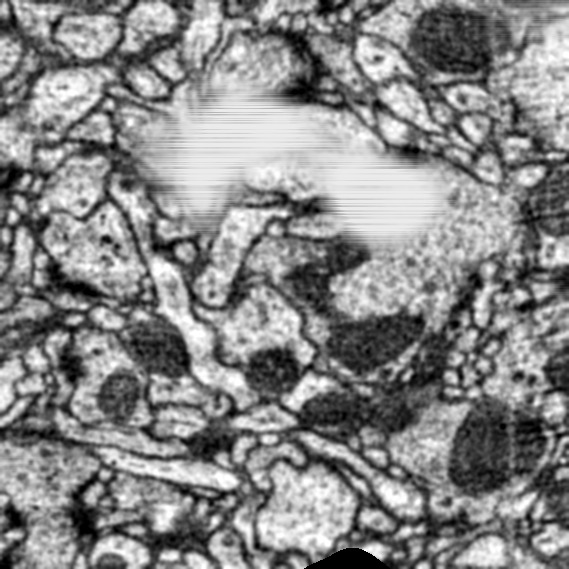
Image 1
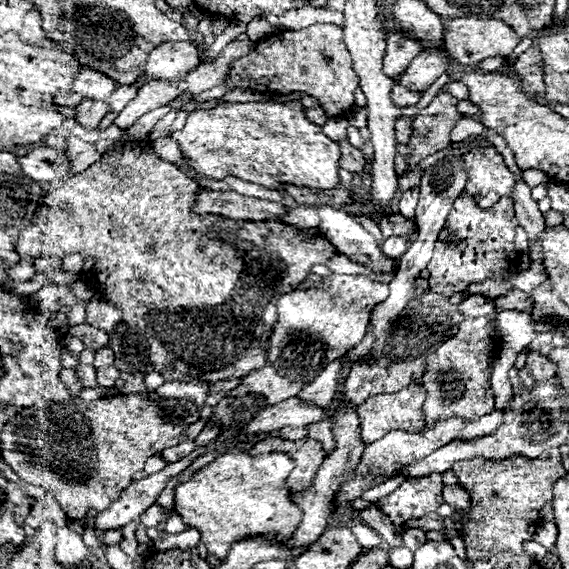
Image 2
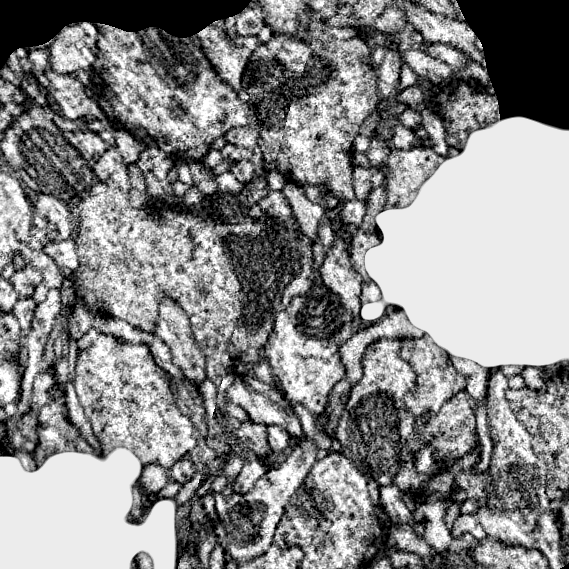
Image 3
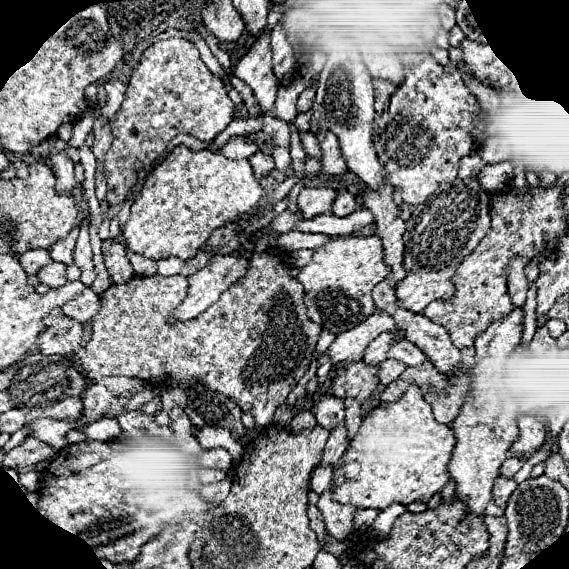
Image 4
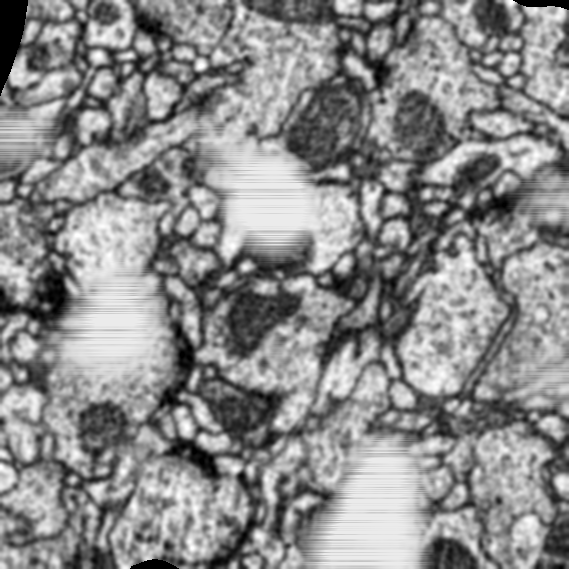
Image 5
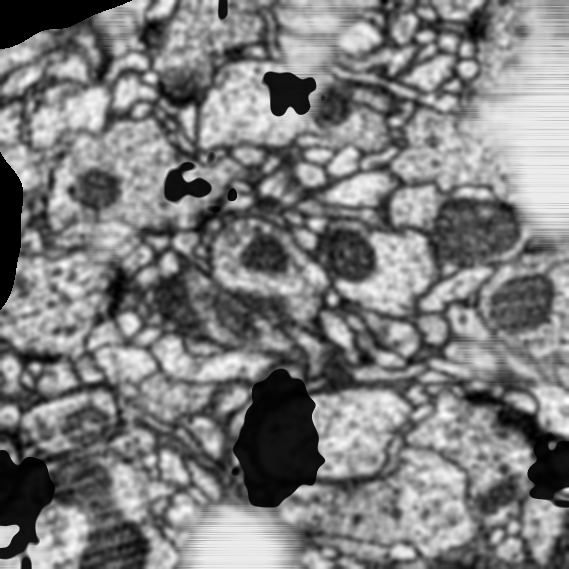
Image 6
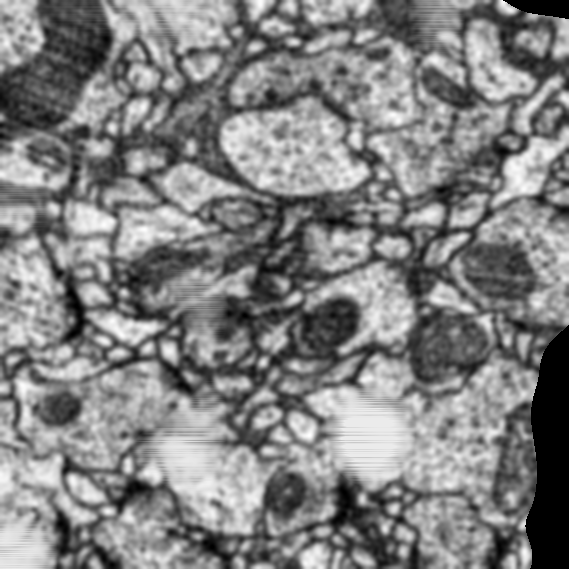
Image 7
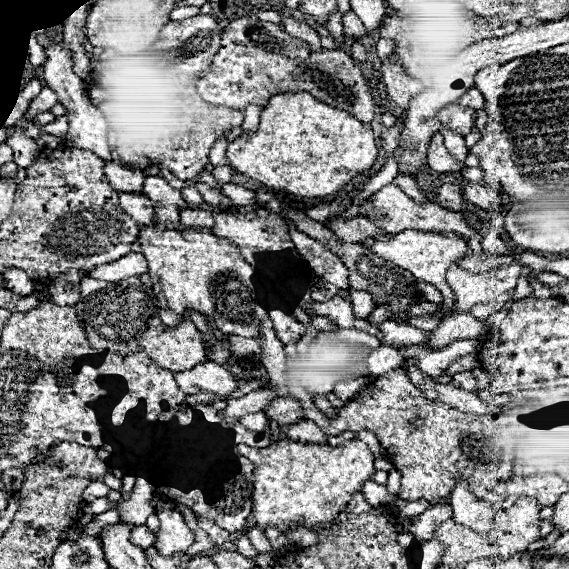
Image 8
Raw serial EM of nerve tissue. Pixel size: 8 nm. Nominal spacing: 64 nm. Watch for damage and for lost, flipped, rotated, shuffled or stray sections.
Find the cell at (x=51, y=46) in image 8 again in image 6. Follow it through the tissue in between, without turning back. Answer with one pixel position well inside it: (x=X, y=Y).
(x=561, y=414)

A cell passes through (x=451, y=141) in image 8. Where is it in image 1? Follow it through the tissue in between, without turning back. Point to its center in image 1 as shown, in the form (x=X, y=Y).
(x=489, y=168)

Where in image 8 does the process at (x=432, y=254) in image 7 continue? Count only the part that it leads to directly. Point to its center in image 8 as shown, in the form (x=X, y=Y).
(x=138, y=206)

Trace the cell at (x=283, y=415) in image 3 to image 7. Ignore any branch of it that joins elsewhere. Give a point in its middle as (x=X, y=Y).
(x=441, y=294)

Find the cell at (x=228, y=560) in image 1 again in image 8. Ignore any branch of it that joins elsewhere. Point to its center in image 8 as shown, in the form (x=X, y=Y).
(x=174, y=537)

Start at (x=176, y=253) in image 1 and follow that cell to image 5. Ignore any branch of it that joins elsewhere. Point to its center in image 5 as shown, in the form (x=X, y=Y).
(x=392, y=205)

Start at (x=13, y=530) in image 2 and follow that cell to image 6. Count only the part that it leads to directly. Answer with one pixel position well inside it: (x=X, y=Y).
(x=1, y=127)

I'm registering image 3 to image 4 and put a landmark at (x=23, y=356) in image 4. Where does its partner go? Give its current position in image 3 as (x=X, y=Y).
(x=26, y=186)

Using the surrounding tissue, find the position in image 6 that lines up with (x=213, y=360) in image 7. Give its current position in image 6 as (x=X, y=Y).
(x=252, y=227)

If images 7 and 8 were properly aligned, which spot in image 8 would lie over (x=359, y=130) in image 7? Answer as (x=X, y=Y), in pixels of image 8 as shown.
(x=251, y=116)

